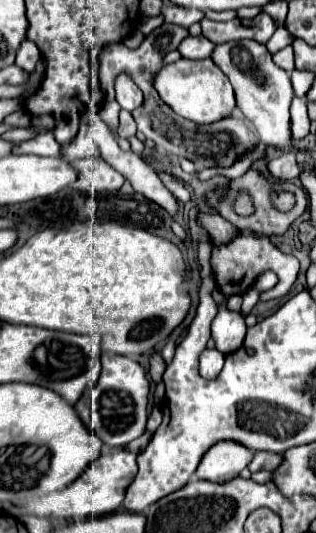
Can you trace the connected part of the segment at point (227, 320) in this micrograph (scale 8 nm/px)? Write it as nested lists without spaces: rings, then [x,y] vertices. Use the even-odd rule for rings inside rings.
[[[226,301],[218,305],[218,315],[212,321],[212,339],[214,341],[244,341],[246,329],[236,327],[234,311],[228,311]]]

